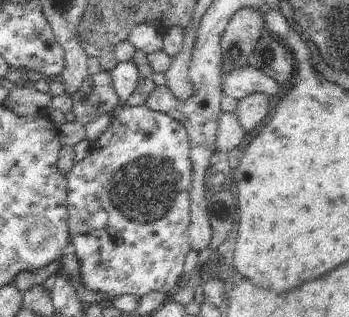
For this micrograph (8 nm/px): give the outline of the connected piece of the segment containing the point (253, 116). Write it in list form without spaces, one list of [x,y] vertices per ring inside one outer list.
[[[254,93],[239,100],[236,113],[246,133],[253,131],[256,126],[265,124],[269,119],[272,109],[268,97],[264,93]]]

